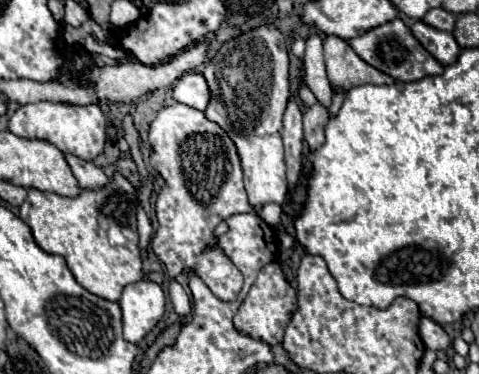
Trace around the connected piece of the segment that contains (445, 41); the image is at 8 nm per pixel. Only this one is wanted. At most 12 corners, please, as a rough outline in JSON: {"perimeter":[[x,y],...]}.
{"perimeter":[[422,20],[410,26],[416,40],[448,66],[460,46],[452,32],[434,30]]}

